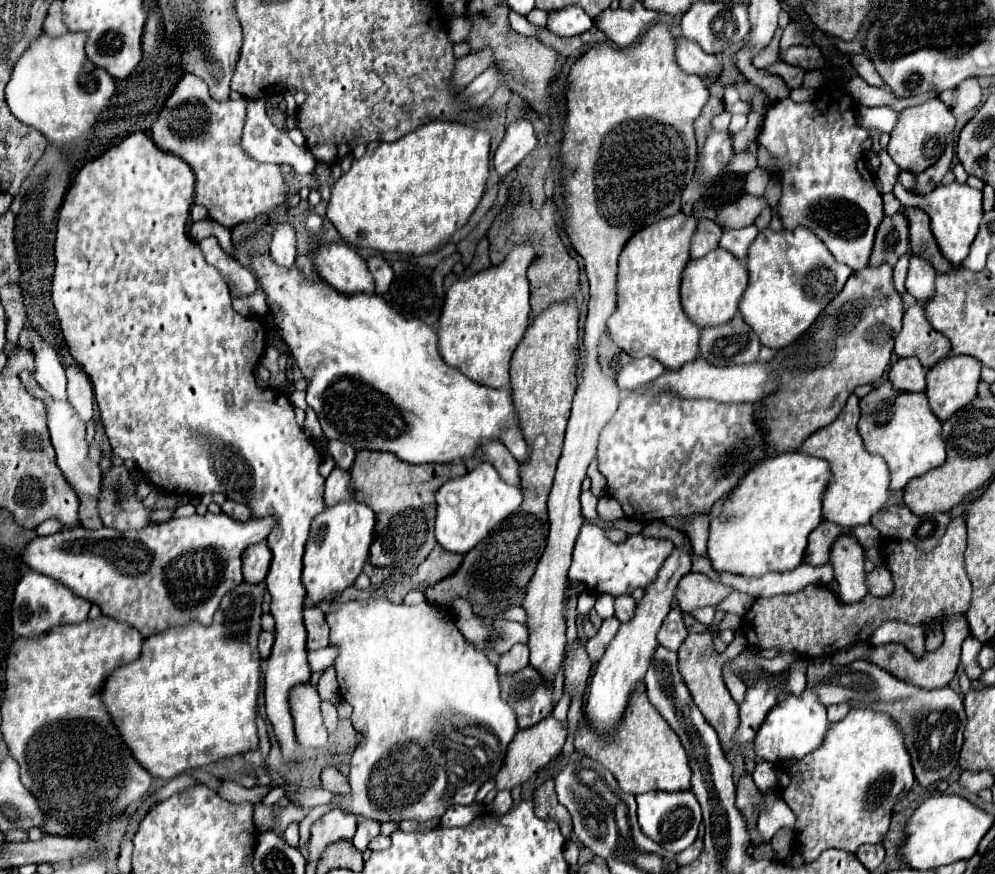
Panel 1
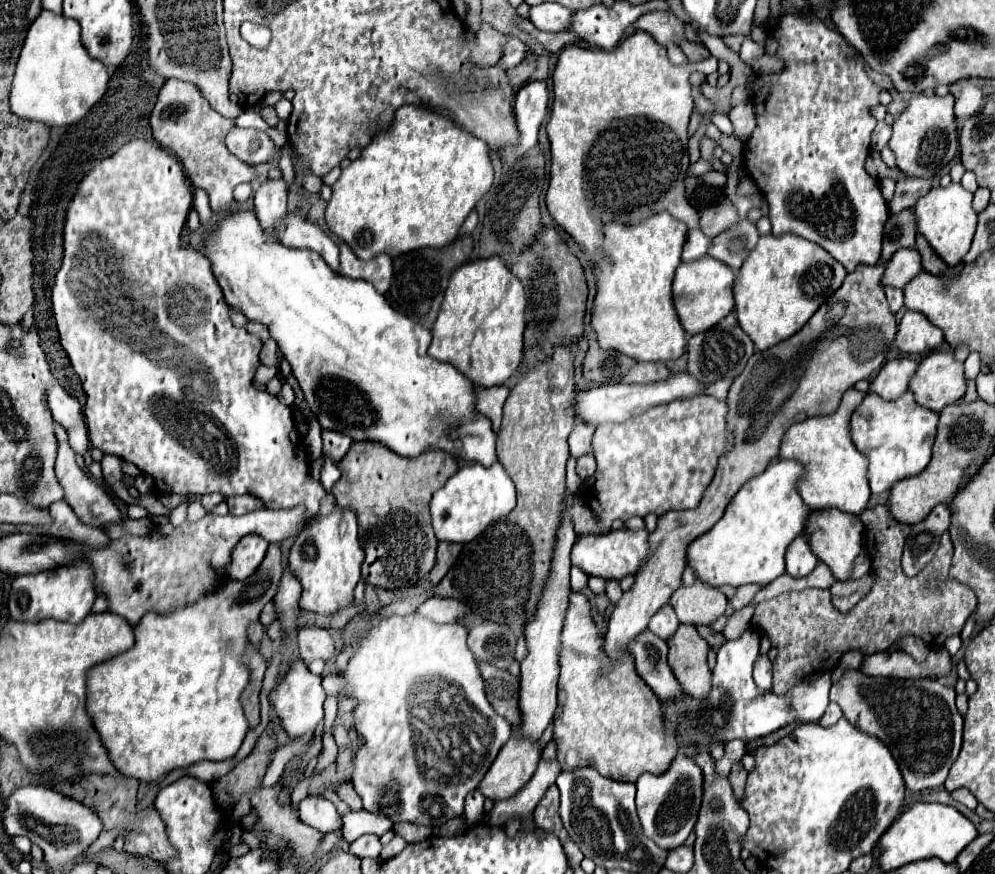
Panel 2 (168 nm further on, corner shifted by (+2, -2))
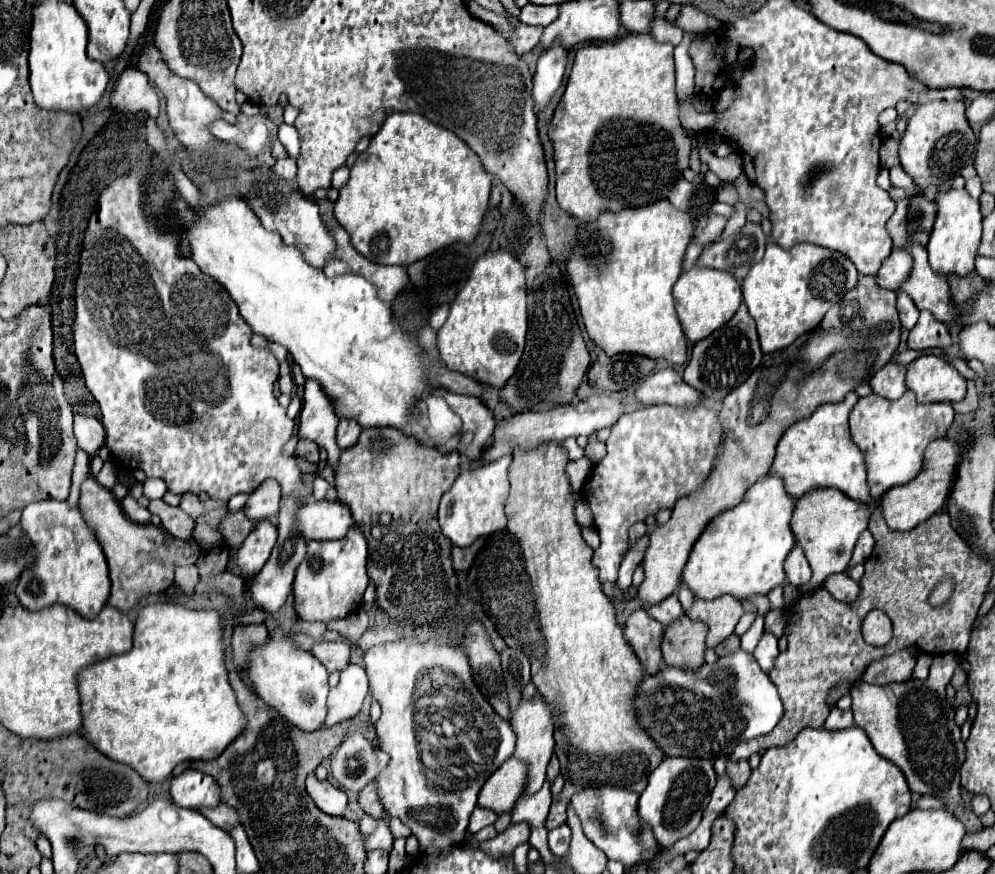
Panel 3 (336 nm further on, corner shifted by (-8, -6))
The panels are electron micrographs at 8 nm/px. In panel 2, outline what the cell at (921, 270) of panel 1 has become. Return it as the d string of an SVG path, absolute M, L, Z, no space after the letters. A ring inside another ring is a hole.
M900 249L892 255L892 259L886 263L886 271L882 277L884 285L892 287L904 287L908 285L918 273L922 271L920 253L916 249Z

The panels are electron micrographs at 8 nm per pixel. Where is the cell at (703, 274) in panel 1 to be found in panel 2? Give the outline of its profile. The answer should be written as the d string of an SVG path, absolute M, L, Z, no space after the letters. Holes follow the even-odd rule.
M710 255L696 261L682 261L678 265L672 285L672 295L676 313L686 333L696 335L706 329L712 329L734 309L734 279L736 273L728 265L716 261Z

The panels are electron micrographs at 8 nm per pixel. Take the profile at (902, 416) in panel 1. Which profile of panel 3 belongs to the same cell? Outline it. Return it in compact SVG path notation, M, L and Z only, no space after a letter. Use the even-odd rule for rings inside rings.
M906 391L896 401L876 393L862 397L850 413L850 437L864 455L870 497L880 499L890 487L914 479L922 471L924 449L930 441L946 435L952 419L954 409L950 403L918 403L912 391Z

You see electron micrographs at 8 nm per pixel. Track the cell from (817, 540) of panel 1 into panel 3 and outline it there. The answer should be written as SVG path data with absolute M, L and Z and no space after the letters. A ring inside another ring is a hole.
M796 545L790 551L790 555L786 557L786 563L784 563L784 571L786 571L786 581L794 587L800 587L810 581L812 569L810 569L810 563L808 563L802 547Z

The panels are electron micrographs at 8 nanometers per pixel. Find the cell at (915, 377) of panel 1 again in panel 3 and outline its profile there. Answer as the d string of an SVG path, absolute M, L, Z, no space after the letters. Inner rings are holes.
M886 363L886 367L882 367L872 379L870 379L870 387L876 395L886 397L886 399L898 399L904 395L906 391L906 367L904 365L896 365L896 363Z

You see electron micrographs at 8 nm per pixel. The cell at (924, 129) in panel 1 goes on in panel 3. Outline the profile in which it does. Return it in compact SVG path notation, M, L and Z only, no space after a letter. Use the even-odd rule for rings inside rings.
M932 101L918 105L916 113L910 117L908 127L900 139L900 165L920 189L926 189L928 185L942 185L944 181L954 179L972 159L976 137L966 121L964 109L966 107L962 101Z

